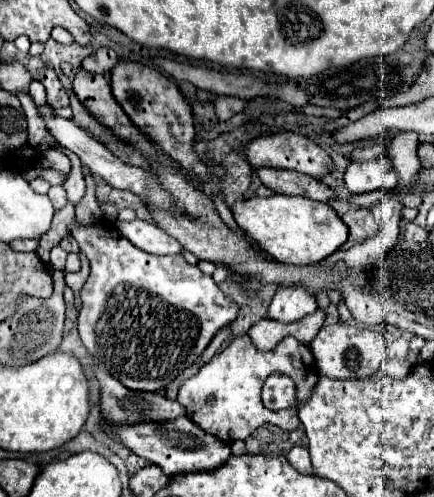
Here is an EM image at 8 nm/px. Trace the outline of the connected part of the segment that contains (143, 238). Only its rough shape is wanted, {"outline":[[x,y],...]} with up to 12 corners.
{"outline":[[145,220],[115,222],[143,252],[179,254],[183,246]]}

